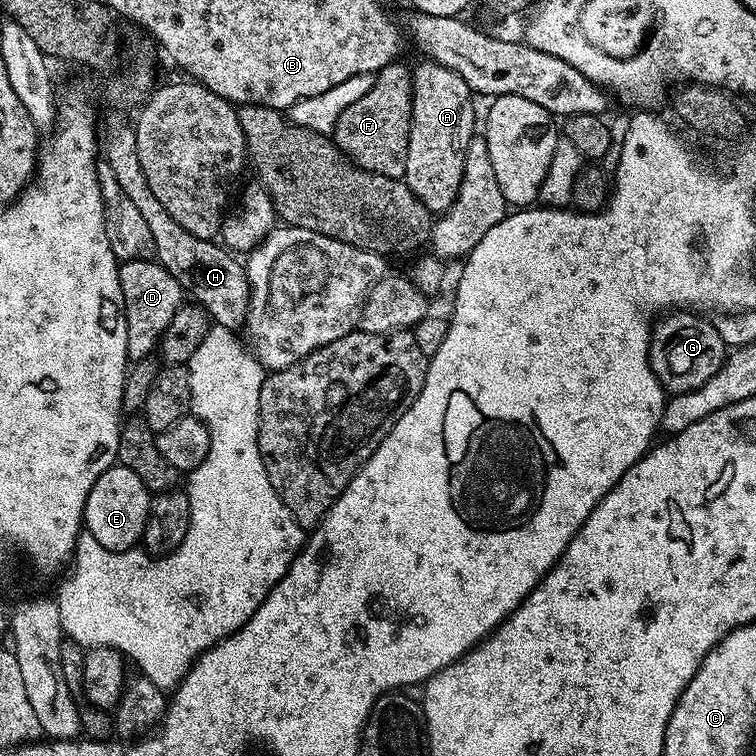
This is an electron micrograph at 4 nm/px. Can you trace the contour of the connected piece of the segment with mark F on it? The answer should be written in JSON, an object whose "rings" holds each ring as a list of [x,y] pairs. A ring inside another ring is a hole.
{"rings":[[[390,63],[375,73],[370,90],[354,106],[342,110],[334,133],[336,145],[349,160],[360,168],[392,179],[401,179],[406,170],[412,121],[412,68],[400,63]]]}

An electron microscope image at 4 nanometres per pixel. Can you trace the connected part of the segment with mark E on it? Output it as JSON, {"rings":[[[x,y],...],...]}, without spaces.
{"rings":[[[119,462],[103,472],[94,482],[90,494],[86,498],[84,511],[84,528],[98,538],[98,542],[106,550],[124,552],[127,548],[135,548],[141,543],[146,518],[148,517],[148,487],[126,465]]]}

